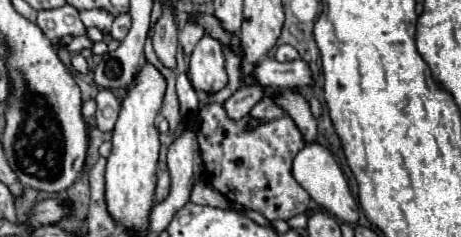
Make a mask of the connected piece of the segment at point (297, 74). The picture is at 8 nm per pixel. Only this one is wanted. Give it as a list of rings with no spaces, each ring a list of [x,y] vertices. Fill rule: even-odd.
[[[265,59],[261,61],[253,75],[257,77],[259,83],[271,85],[271,87],[287,87],[287,89],[303,89],[313,83],[313,73],[307,61],[297,59],[297,61],[271,61]]]

